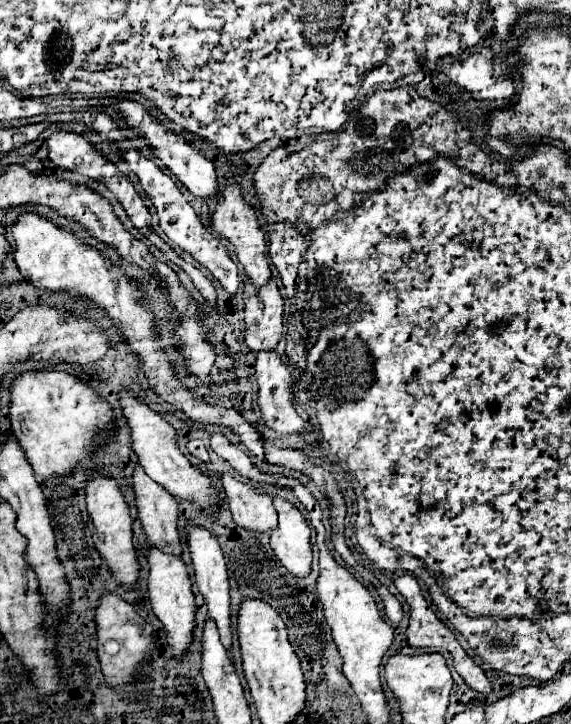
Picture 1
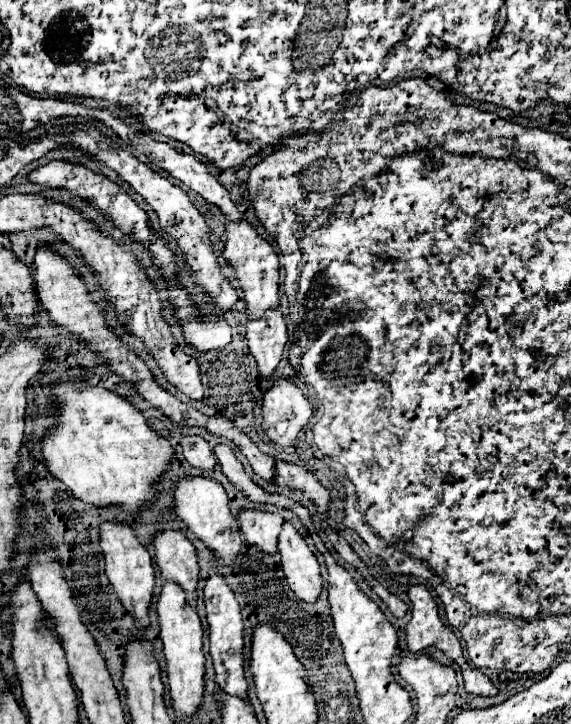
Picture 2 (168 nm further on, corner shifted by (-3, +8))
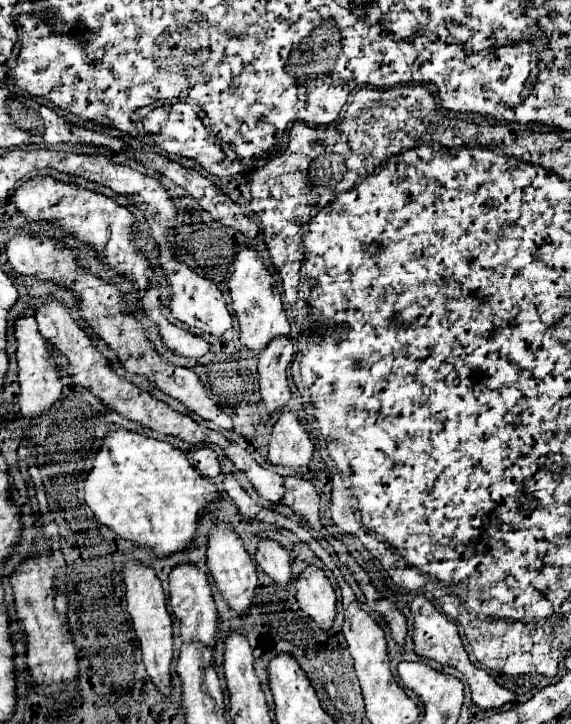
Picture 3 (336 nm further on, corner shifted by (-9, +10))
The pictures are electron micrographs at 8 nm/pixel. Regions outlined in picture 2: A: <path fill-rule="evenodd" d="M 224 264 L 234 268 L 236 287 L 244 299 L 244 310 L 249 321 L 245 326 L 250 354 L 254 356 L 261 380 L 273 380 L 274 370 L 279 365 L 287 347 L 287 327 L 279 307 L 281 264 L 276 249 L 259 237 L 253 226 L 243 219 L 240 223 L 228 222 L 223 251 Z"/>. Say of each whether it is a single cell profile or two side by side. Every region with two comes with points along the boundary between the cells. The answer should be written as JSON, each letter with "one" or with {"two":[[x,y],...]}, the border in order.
{"A":{"two":[[278,307],[267,310],[258,318],[249,320]]}}

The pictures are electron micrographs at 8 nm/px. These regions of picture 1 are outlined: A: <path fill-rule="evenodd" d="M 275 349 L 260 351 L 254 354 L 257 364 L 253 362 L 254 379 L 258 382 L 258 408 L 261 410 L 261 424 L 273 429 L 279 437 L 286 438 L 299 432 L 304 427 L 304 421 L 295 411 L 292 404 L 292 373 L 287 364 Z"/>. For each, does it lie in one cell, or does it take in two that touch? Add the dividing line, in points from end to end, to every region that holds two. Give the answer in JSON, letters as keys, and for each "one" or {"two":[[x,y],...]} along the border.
{"A":"one"}

